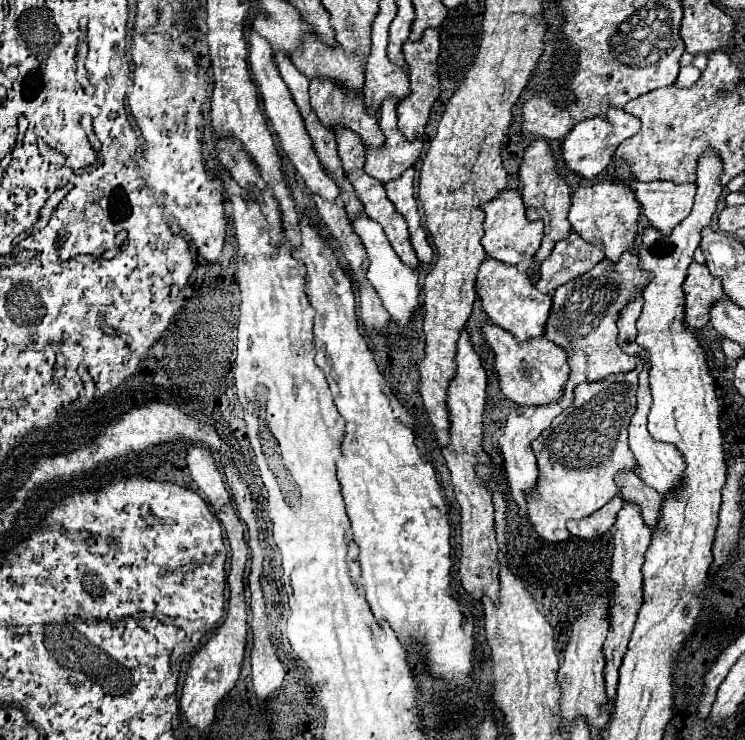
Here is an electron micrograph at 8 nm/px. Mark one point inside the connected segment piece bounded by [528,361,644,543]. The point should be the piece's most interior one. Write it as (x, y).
(579, 454)

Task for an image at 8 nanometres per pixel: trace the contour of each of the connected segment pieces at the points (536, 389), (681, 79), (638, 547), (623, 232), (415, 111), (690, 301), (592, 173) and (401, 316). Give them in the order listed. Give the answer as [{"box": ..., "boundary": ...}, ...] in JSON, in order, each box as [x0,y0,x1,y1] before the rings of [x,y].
[{"box":[484,325,570,405],"boundary":[[[484,325],[484,337],[488,347],[494,351],[494,369],[500,377],[502,393],[518,403],[518,405],[546,405],[558,403],[562,399],[562,387],[566,387],[566,379],[570,375],[568,355],[556,343],[548,339],[532,339],[520,343],[506,329],[496,325]]]},{"box":[676,65,700,87],"boundary":[[[688,65],[688,67],[682,67],[682,69],[680,69],[678,79],[676,79],[676,85],[678,85],[678,87],[690,87],[690,85],[694,85],[698,79],[700,79],[700,71],[698,71],[694,65]]]},{"box":[604,503,652,713],"boundary":[[[624,503],[624,507],[616,515],[614,523],[614,557],[612,557],[612,569],[610,569],[610,581],[614,585],[614,605],[610,611],[610,625],[612,631],[608,635],[608,641],[604,645],[604,657],[606,657],[606,697],[608,703],[604,705],[610,713],[614,709],[614,695],[616,695],[616,685],[618,685],[618,669],[622,665],[622,657],[628,651],[628,641],[630,633],[636,621],[636,613],[642,603],[642,565],[644,565],[644,555],[650,545],[652,531],[644,525],[640,511],[634,503]]]},{"box":[568,179,638,261],"boundary":[[[604,179],[600,183],[580,185],[574,191],[568,221],[578,235],[582,235],[590,243],[602,243],[606,257],[618,261],[624,251],[632,251],[638,215],[638,201],[634,199],[634,191],[630,189],[630,185],[618,179]]]},{"box":[398,29,440,139],"boundary":[[[426,29],[426,33],[422,35],[420,41],[412,43],[408,41],[404,45],[404,57],[410,69],[410,89],[412,93],[402,99],[398,103],[398,127],[402,131],[402,135],[406,135],[406,139],[418,139],[424,137],[424,127],[426,121],[430,117],[430,109],[434,107],[434,103],[438,101],[440,95],[440,77],[438,77],[438,57],[440,57],[440,39],[438,39],[438,31],[436,29]]]},{"box":[684,263,726,329],"boundary":[[[692,263],[688,267],[688,277],[684,281],[684,295],[686,295],[686,325],[690,329],[702,329],[710,321],[710,307],[718,301],[724,299],[726,293],[722,289],[722,281],[714,277],[704,263]]]},{"box":[562,107,640,179],"boundary":[[[610,107],[608,115],[604,119],[602,117],[594,117],[594,119],[586,119],[586,121],[580,121],[580,123],[574,125],[574,129],[564,139],[562,159],[566,161],[566,165],[572,171],[580,173],[586,179],[594,179],[610,163],[610,157],[614,155],[616,147],[624,139],[636,135],[638,129],[640,129],[640,123],[638,123],[638,119],[634,119],[634,115],[628,115],[624,109]]]},{"box":[354,215,418,329],"boundary":[[[360,215],[354,221],[354,231],[362,239],[362,243],[368,251],[368,257],[370,257],[370,269],[368,269],[370,285],[376,289],[378,297],[382,299],[382,305],[392,315],[394,323],[398,327],[408,329],[412,323],[412,317],[416,313],[416,305],[418,305],[418,273],[400,261],[400,257],[394,253],[390,241],[386,239],[386,233],[382,231],[382,227],[378,227],[378,223],[374,223],[370,217]]]}]

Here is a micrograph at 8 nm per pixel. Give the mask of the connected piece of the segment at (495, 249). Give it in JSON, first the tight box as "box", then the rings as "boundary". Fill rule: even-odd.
{"box":[482,189,544,265],"boundary":[[[504,189],[496,199],[488,201],[486,207],[482,207],[482,209],[486,213],[484,237],[482,237],[482,245],[484,245],[486,253],[492,259],[498,259],[498,261],[504,261],[510,265],[530,261],[542,243],[544,227],[542,227],[542,221],[528,219],[526,205],[522,201],[520,191],[518,189]]]}

